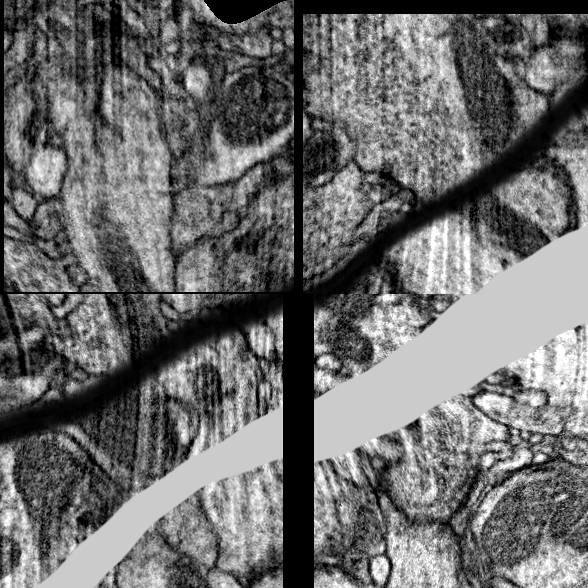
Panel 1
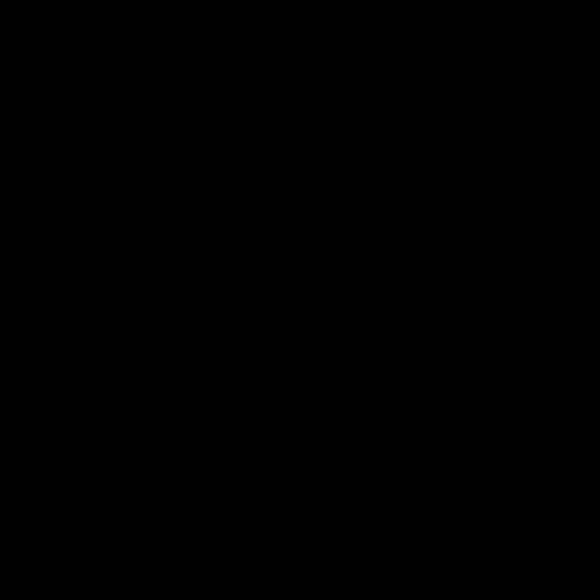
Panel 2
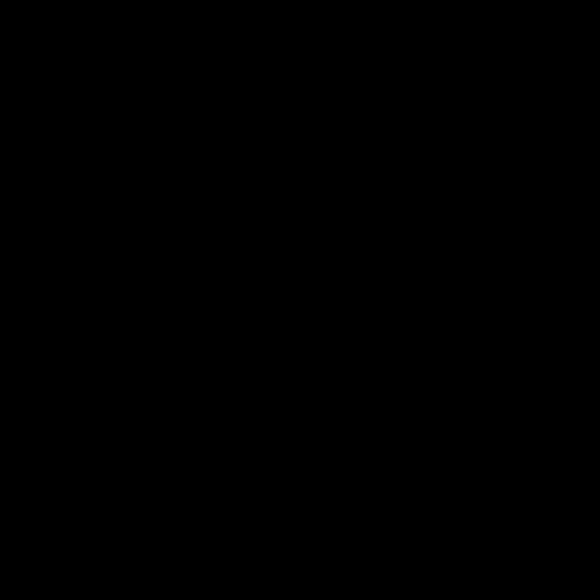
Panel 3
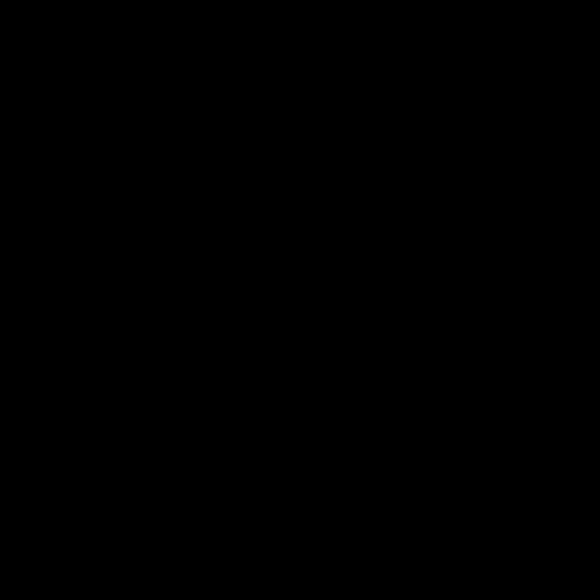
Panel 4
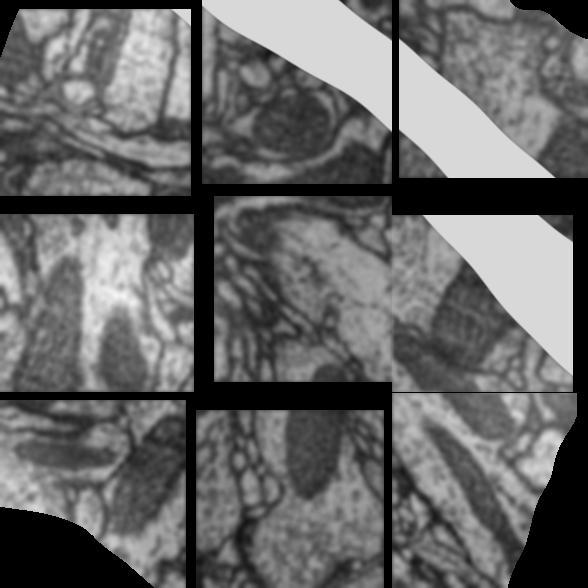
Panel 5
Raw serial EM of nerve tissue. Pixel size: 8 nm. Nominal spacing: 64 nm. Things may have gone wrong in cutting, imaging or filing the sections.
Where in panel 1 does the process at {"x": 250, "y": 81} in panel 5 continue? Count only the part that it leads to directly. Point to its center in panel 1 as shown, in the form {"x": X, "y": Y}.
{"x": 199, "y": 83}

